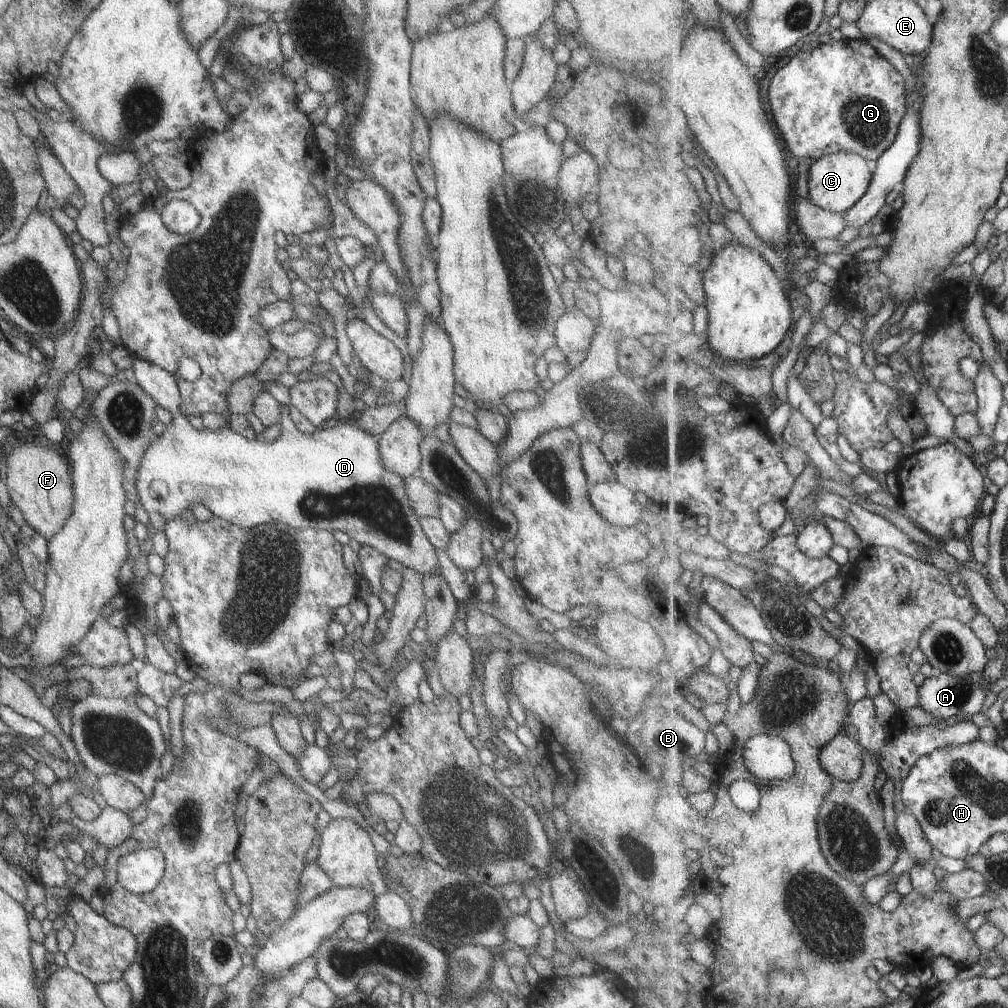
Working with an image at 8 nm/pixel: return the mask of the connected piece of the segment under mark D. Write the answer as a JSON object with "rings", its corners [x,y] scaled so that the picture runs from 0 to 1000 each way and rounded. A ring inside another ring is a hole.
{"rings":[[[132,355],[130,367],[132,376],[129,379],[134,379],[156,402],[168,404],[173,415],[158,435],[152,435],[146,440],[134,466],[133,484],[152,526],[161,526],[164,518],[179,513],[182,506],[199,498],[209,511],[242,526],[253,520],[278,520],[290,524],[337,528],[346,536],[366,542],[382,552],[382,555],[394,557],[414,568],[437,569],[431,543],[418,527],[417,514],[406,503],[400,474],[382,466],[376,454],[374,436],[364,427],[352,423],[349,417],[336,416],[328,425],[315,424],[309,431],[300,431],[288,417],[287,403],[277,401],[279,427],[277,433],[269,438],[258,434],[245,437],[225,423],[215,427],[202,424],[193,427],[175,403],[179,397],[172,371],[135,355]]]}

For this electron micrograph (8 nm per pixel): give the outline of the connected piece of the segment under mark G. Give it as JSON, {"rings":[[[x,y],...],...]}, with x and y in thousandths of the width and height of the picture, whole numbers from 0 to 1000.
{"rings":[[[835,38],[806,51],[797,48],[786,59],[770,64],[765,73],[767,79],[759,87],[760,101],[789,158],[811,160],[818,153],[835,150],[852,153],[860,160],[871,160],[889,141],[900,106],[898,77],[860,40]]]}

